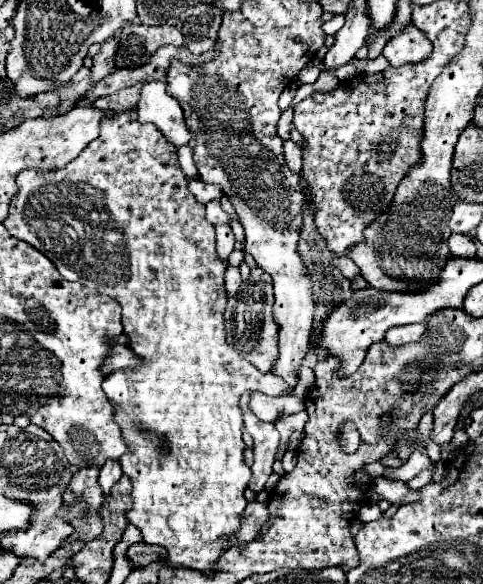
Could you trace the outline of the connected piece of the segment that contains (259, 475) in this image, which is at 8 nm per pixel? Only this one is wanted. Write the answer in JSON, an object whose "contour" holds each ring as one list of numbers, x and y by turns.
{"contour":[[244,393,244,397,240,397,240,409,242,409,242,417,244,417,244,429,254,439,254,449,252,449,254,463,250,469,252,469,252,483,256,487,256,493,260,493,264,489,266,479,272,473,272,463,274,463,276,449,278,449,280,433,276,431,274,423,264,423,250,411,248,397,250,397,250,393]]}

